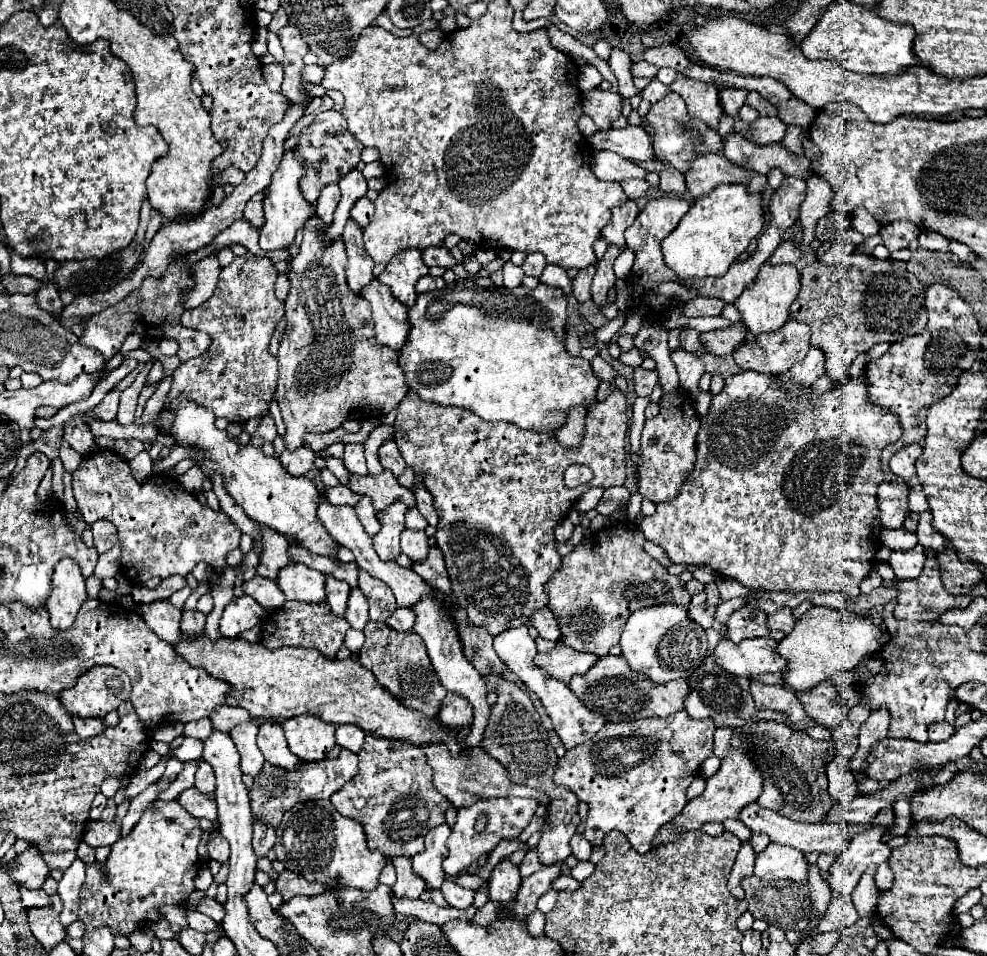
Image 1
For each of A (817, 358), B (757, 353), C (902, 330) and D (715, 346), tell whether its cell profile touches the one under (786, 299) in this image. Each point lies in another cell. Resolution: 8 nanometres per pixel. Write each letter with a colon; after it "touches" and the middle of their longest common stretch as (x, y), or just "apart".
A: apart
B: touches (769, 333)
C: touches (796, 296)
D: touches (746, 330)

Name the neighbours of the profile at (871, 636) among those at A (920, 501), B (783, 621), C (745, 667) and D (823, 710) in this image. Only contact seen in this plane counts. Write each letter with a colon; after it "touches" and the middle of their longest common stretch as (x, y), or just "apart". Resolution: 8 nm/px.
A: apart
B: touches (792, 628)
C: touches (781, 656)
D: touches (813, 687)

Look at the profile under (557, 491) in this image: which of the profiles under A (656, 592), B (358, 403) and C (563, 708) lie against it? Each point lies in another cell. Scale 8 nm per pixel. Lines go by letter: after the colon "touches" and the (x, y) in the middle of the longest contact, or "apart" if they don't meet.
A: touches (548, 580)
B: touches (401, 399)
C: touches (510, 628)

